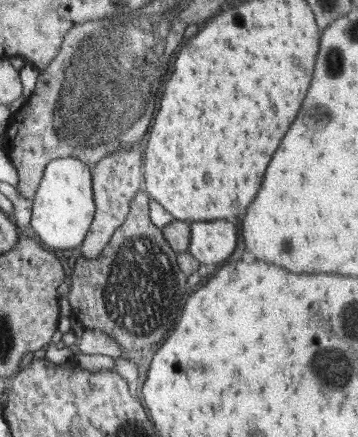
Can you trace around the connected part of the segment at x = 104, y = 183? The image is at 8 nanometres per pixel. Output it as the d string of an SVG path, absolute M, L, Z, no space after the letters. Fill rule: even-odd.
M138 143L119 145L118 152L104 156L102 160L92 166L95 215L84 241L80 243L82 257L95 259L110 242L114 231L124 223L124 219L130 211L130 202L141 191L144 184L142 147L144 146L140 146Z

